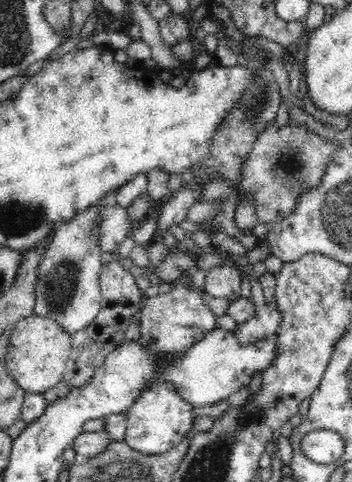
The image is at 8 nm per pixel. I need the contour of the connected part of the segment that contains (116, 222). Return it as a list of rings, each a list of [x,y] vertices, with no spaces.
[[[111,203],[99,211],[99,246],[101,251],[112,253],[121,247],[121,243],[130,237],[133,222],[127,214],[127,208]]]

